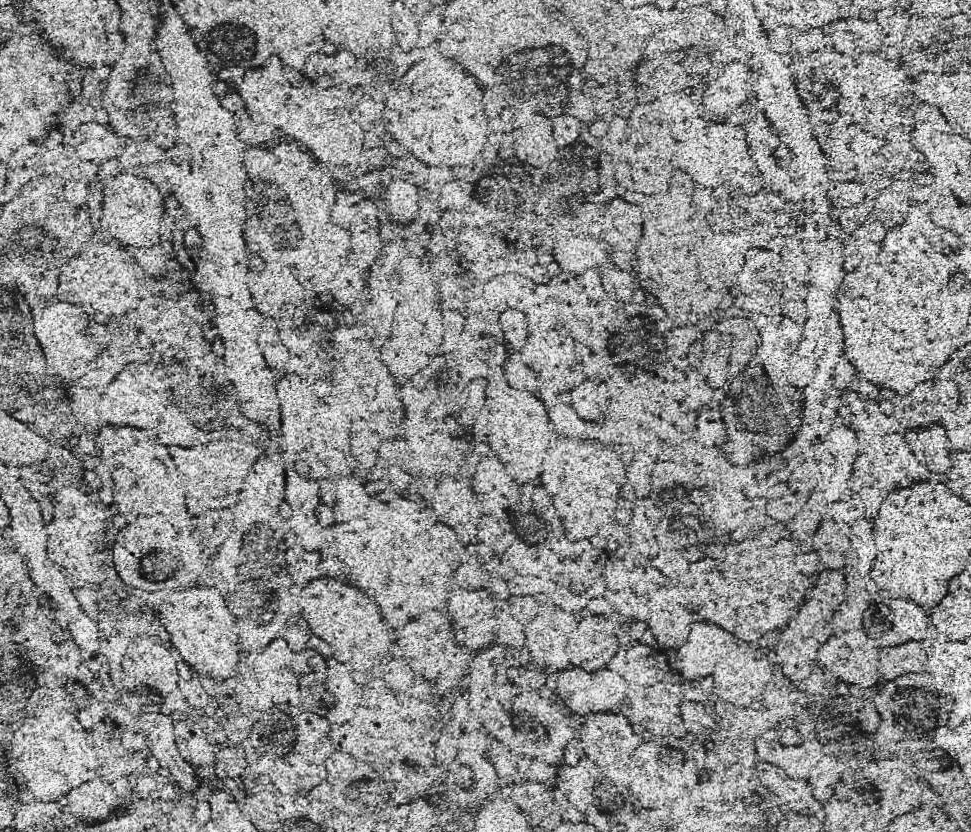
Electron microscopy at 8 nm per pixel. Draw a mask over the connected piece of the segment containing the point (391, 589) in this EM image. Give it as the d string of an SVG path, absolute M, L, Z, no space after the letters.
M387 489L379 495L371 497L371 507L365 515L343 523L343 525L333 525L329 529L325 529L325 549L329 551L329 555L333 559L339 559L351 573L351 577L355 579L357 587L373 601L377 601L377 605L383 611L385 621L389 623L391 629L399 631L403 629L411 619L423 615L425 611L431 609L441 609L451 585L451 575L453 569L461 563L469 563L475 569L479 567L475 559L471 559L465 551L465 547L457 541L457 533L437 521L437 517L431 513L429 503L415 495L409 493L405 489Z

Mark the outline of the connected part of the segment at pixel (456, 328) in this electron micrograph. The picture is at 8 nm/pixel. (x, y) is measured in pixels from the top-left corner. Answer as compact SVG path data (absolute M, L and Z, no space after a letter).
M443 311L443 319L445 319L445 339L441 345L441 353L451 353L463 327L463 315L457 311Z

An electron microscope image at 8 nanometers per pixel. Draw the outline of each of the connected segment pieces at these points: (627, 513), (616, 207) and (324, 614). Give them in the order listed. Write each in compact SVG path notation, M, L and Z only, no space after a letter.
M623 497L617 499L617 509L615 509L615 523L621 527L627 527L631 521L631 503L625 501Z
M617 197L607 215L603 217L603 239L609 247L633 253L643 235L641 209L621 197Z
M337 577L313 579L299 597L299 607L309 623L313 635L327 641L335 659L347 671L369 671L377 667L387 655L387 633L383 619L375 613L373 603L355 587L339 581Z

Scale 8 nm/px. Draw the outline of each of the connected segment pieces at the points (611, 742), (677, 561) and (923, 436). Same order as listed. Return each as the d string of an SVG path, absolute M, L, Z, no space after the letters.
M593 713L585 719L581 731L583 751L597 765L609 763L627 763L631 753L643 743L637 733L633 733L633 725L621 713Z
M661 549L651 565L659 569L667 579L681 579L689 571L689 561L685 561L685 557L673 549Z
M931 423L927 427L919 427L911 433L909 445L913 455L925 465L927 471L933 475L945 473L949 467L949 449L947 449L947 435L941 423Z

